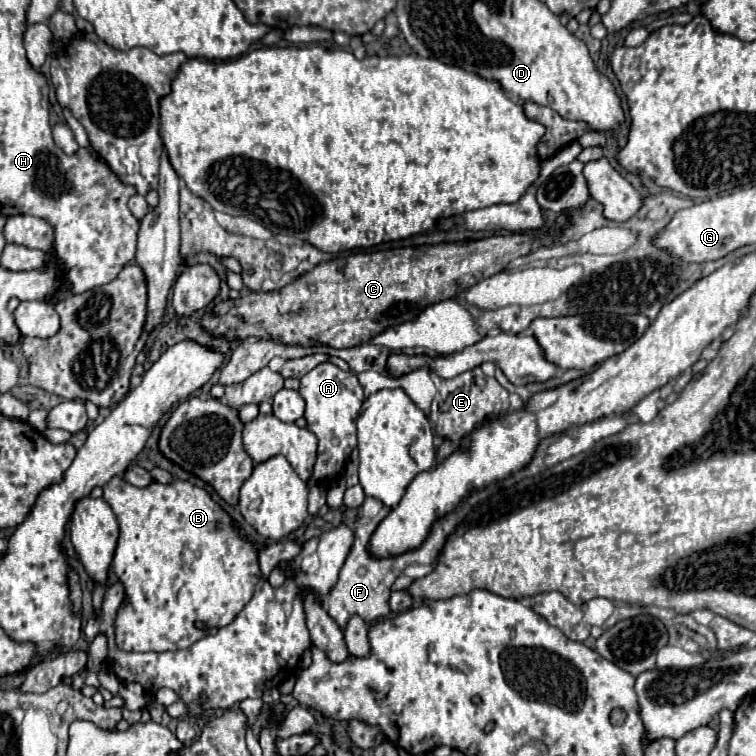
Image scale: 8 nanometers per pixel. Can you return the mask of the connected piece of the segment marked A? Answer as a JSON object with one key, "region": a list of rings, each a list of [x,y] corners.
{"region":[[[322,362],[306,376],[302,376],[298,392],[306,400],[304,418],[308,420],[308,430],[318,438],[318,458],[308,484],[336,482],[338,474],[350,458],[352,448],[356,448],[356,418],[364,402],[362,386],[352,372],[344,372],[332,362]]]}

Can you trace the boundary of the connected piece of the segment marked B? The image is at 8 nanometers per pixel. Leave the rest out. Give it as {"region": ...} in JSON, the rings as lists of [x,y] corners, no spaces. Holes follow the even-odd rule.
{"region":[[[114,476],[108,482],[104,500],[110,504],[120,524],[114,572],[126,590],[126,600],[116,616],[116,644],[122,650],[164,652],[188,648],[204,638],[208,628],[228,626],[228,622],[232,622],[232,618],[236,618],[236,614],[250,602],[260,578],[256,548],[238,536],[230,516],[204,488],[186,480],[174,480],[170,484],[150,482],[144,488],[136,488],[122,476]],[[198,622],[206,628],[198,628]]]}

